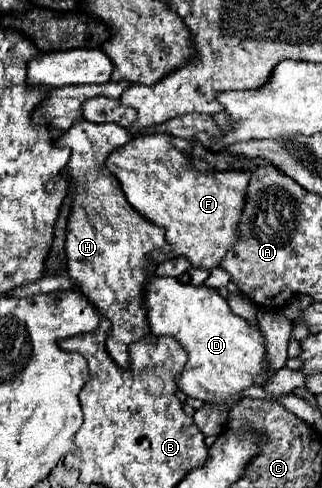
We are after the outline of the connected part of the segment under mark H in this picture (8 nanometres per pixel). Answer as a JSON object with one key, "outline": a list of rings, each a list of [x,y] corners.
{"outline":[[[79,120],[57,140],[59,146],[71,148],[71,160],[67,164],[67,174],[69,174],[69,182],[73,182],[75,186],[75,196],[71,202],[71,216],[67,224],[67,240],[65,240],[67,274],[79,286],[79,290],[89,298],[89,302],[93,302],[95,308],[111,322],[111,334],[107,338],[107,352],[119,368],[131,366],[129,346],[151,334],[149,322],[147,322],[147,306],[143,302],[145,302],[145,286],[149,284],[149,278],[155,274],[157,264],[153,262],[149,252],[159,250],[165,244],[165,230],[149,224],[145,218],[141,218],[131,208],[131,204],[127,202],[121,190],[119,180],[113,176],[113,172],[105,168],[109,154],[115,152],[119,146],[125,146],[129,140],[131,136],[119,124],[91,124],[87,120]]]}

